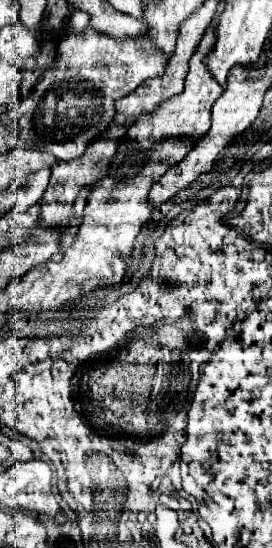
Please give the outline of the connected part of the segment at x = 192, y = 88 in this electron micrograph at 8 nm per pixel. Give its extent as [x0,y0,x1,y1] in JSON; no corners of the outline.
[127,26,223,150]

